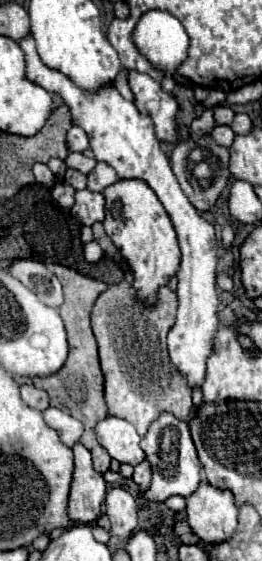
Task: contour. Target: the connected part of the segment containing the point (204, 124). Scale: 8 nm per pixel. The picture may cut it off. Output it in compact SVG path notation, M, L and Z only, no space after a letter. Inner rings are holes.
M204 110L202 116L196 118L196 120L192 122L192 126L190 126L192 138L198 138L198 136L210 132L214 126L216 126L216 122L214 122L214 116L212 116L212 110Z

